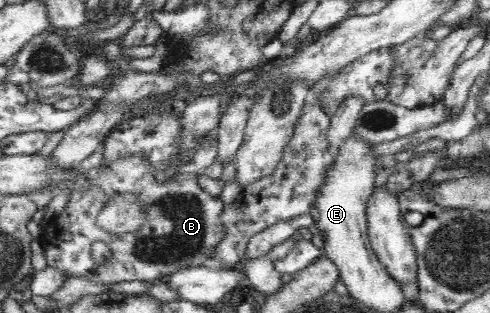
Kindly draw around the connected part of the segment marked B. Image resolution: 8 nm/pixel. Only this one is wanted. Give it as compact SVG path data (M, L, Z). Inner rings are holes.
M143 157L119 159L119 163L102 163L96 169L88 171L89 180L94 188L92 192L71 193L64 210L41 227L38 248L43 251L46 263L64 271L67 275L85 278L95 284L112 284L124 281L159 281L169 273L175 273L185 267L201 267L213 253L213 247L223 239L223 224L219 222L224 203L220 196L213 196L201 189L198 175L191 168L173 175L167 181L157 181L150 173L150 164ZM131 194L139 198L139 210L145 221L137 231L127 233L109 233L98 224L100 211L114 202L117 196ZM95 242L105 242L112 251L111 263L100 268L93 261L91 251Z

